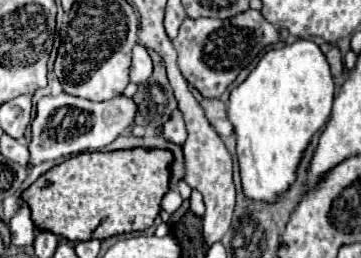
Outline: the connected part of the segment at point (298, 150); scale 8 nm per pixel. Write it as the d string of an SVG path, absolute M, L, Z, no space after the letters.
M296 40L278 50L270 50L250 72L250 76L232 90L228 100L228 118L236 134L236 156L240 164L242 192L248 200L274 204L294 184L298 164L312 140L312 136L328 122L332 112L334 82L326 56L312 40Z

